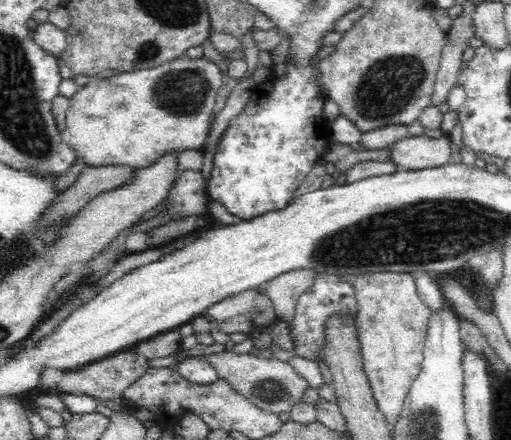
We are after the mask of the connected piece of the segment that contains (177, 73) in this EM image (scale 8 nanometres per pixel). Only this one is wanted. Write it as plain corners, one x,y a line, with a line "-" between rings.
180,57
140,71
120,72
109,78
96,79
69,99
70,107
66,110
64,136
88,166
128,166
147,168
157,162
164,154
176,154
184,150
203,150
214,120
216,95
220,94
223,82
222,71
207,57

